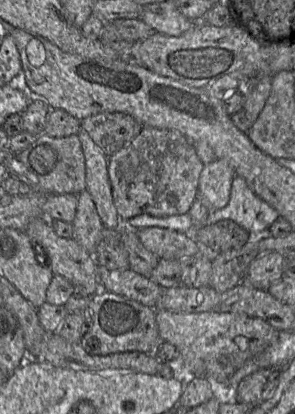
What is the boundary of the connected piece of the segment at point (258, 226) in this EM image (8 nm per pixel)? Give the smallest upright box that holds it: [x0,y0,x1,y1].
[203,176,279,240]

